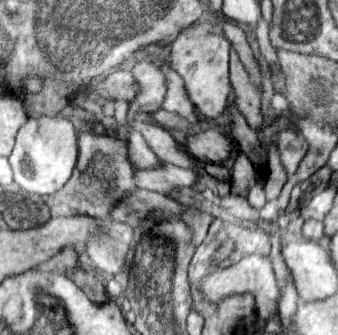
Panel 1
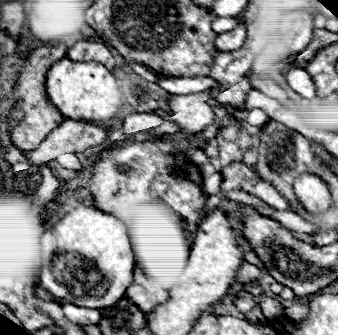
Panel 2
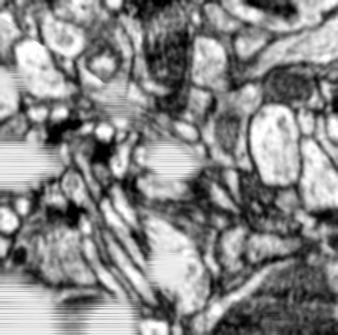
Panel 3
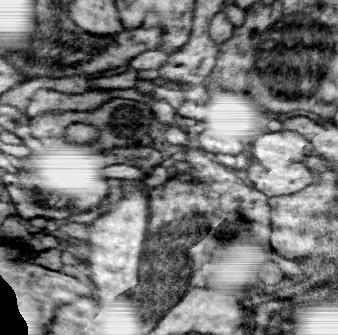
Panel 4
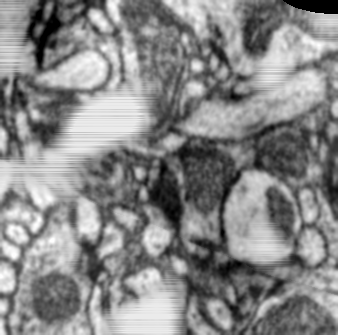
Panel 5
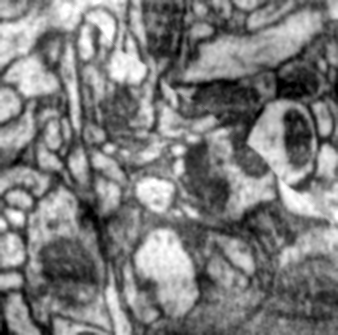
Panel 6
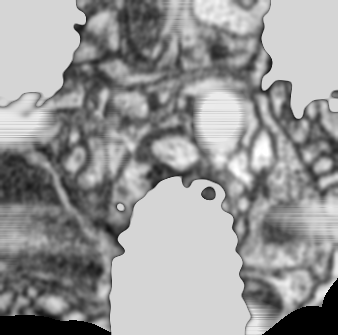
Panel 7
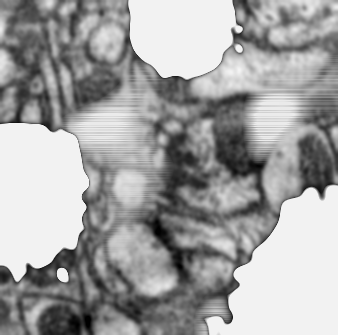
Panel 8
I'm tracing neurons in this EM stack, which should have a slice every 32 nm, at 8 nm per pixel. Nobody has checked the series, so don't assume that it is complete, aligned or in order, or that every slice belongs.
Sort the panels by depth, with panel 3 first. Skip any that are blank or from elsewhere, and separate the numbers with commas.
3, 1, 7, 5, 6, 8, 2, 4

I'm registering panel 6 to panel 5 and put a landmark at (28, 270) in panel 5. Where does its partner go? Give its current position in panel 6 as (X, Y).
(36, 238)

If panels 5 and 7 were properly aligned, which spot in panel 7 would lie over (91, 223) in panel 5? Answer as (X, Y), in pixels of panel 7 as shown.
(260, 149)

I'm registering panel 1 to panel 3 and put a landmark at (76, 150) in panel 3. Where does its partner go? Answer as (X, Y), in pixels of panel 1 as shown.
(284, 184)

